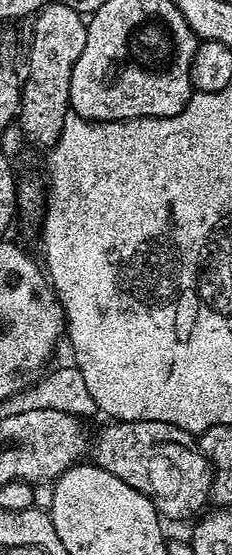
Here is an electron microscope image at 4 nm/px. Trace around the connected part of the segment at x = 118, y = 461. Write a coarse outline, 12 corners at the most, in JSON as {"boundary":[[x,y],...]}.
{"boundary":[[165,421],[108,424],[90,462],[164,520],[204,510],[211,465]]}

